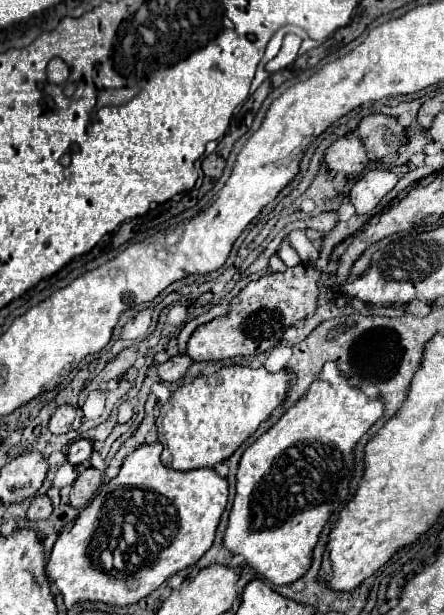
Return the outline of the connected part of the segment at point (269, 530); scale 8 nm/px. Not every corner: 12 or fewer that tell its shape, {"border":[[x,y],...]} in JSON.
{"border":[[333,362],[237,468],[223,546],[305,574],[379,398]]}

